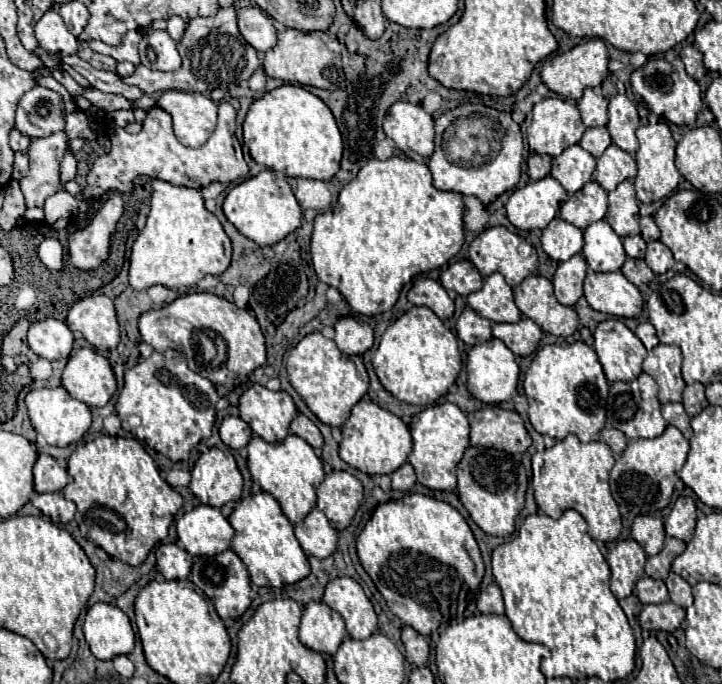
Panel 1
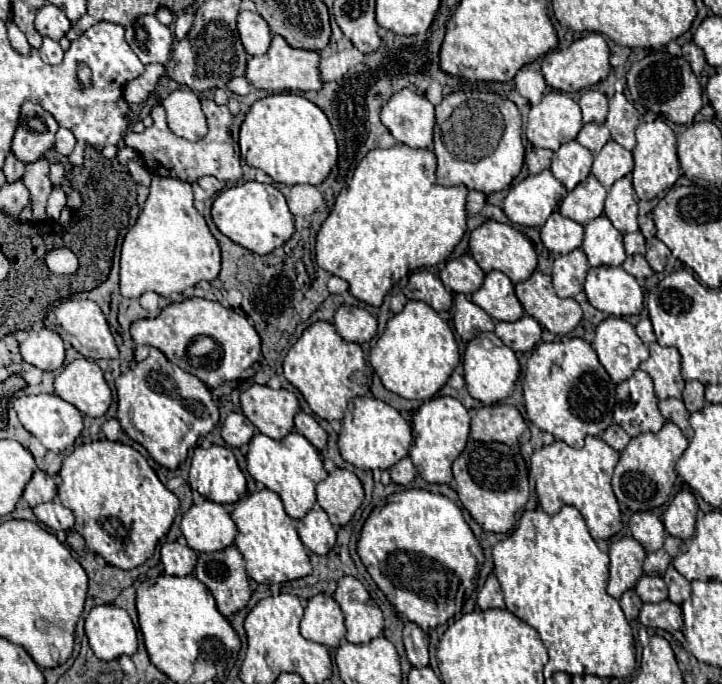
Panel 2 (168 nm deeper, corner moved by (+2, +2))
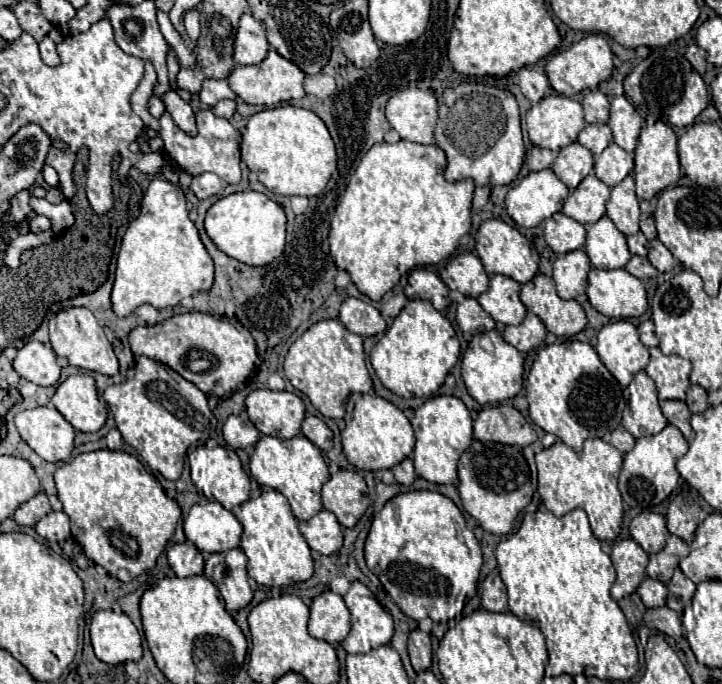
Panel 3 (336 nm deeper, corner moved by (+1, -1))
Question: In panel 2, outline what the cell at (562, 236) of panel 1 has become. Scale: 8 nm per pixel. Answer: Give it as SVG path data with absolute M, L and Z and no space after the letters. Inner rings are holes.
M553 212L541 226L541 240L555 254L569 254L583 244L583 226Z

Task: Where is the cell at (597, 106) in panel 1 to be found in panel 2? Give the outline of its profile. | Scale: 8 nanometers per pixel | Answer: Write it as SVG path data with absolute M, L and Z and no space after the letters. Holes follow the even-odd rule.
M587 90L579 98L579 106L583 112L583 122L603 124L607 118L607 96L597 90Z

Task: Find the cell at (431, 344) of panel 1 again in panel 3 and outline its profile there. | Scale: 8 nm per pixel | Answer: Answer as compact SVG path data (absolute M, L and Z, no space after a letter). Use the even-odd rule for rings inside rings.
M412 299L394 319L384 337L374 345L370 363L378 379L400 397L430 397L444 383L460 357L460 341L450 321L426 299Z

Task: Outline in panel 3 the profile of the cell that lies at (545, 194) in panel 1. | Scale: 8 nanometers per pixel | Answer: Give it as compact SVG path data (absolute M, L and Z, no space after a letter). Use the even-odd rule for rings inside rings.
M552 169L528 173L506 193L506 211L516 225L538 227L562 209L568 193L568 187Z

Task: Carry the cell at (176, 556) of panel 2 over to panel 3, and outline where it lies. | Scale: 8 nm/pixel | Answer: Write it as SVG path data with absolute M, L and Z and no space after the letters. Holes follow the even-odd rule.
M176 543L168 547L168 563L178 577L190 577L204 571L204 557L194 543Z

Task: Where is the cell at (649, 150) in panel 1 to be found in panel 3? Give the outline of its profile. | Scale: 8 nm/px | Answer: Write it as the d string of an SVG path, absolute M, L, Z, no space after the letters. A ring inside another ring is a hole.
M656 121L654 125L646 125L642 129L640 139L638 139L638 147L634 151L634 181L636 181L636 195L640 199L652 199L662 189L676 185L678 179L682 177L676 141L678 141L678 137L672 131L672 127L662 121Z

